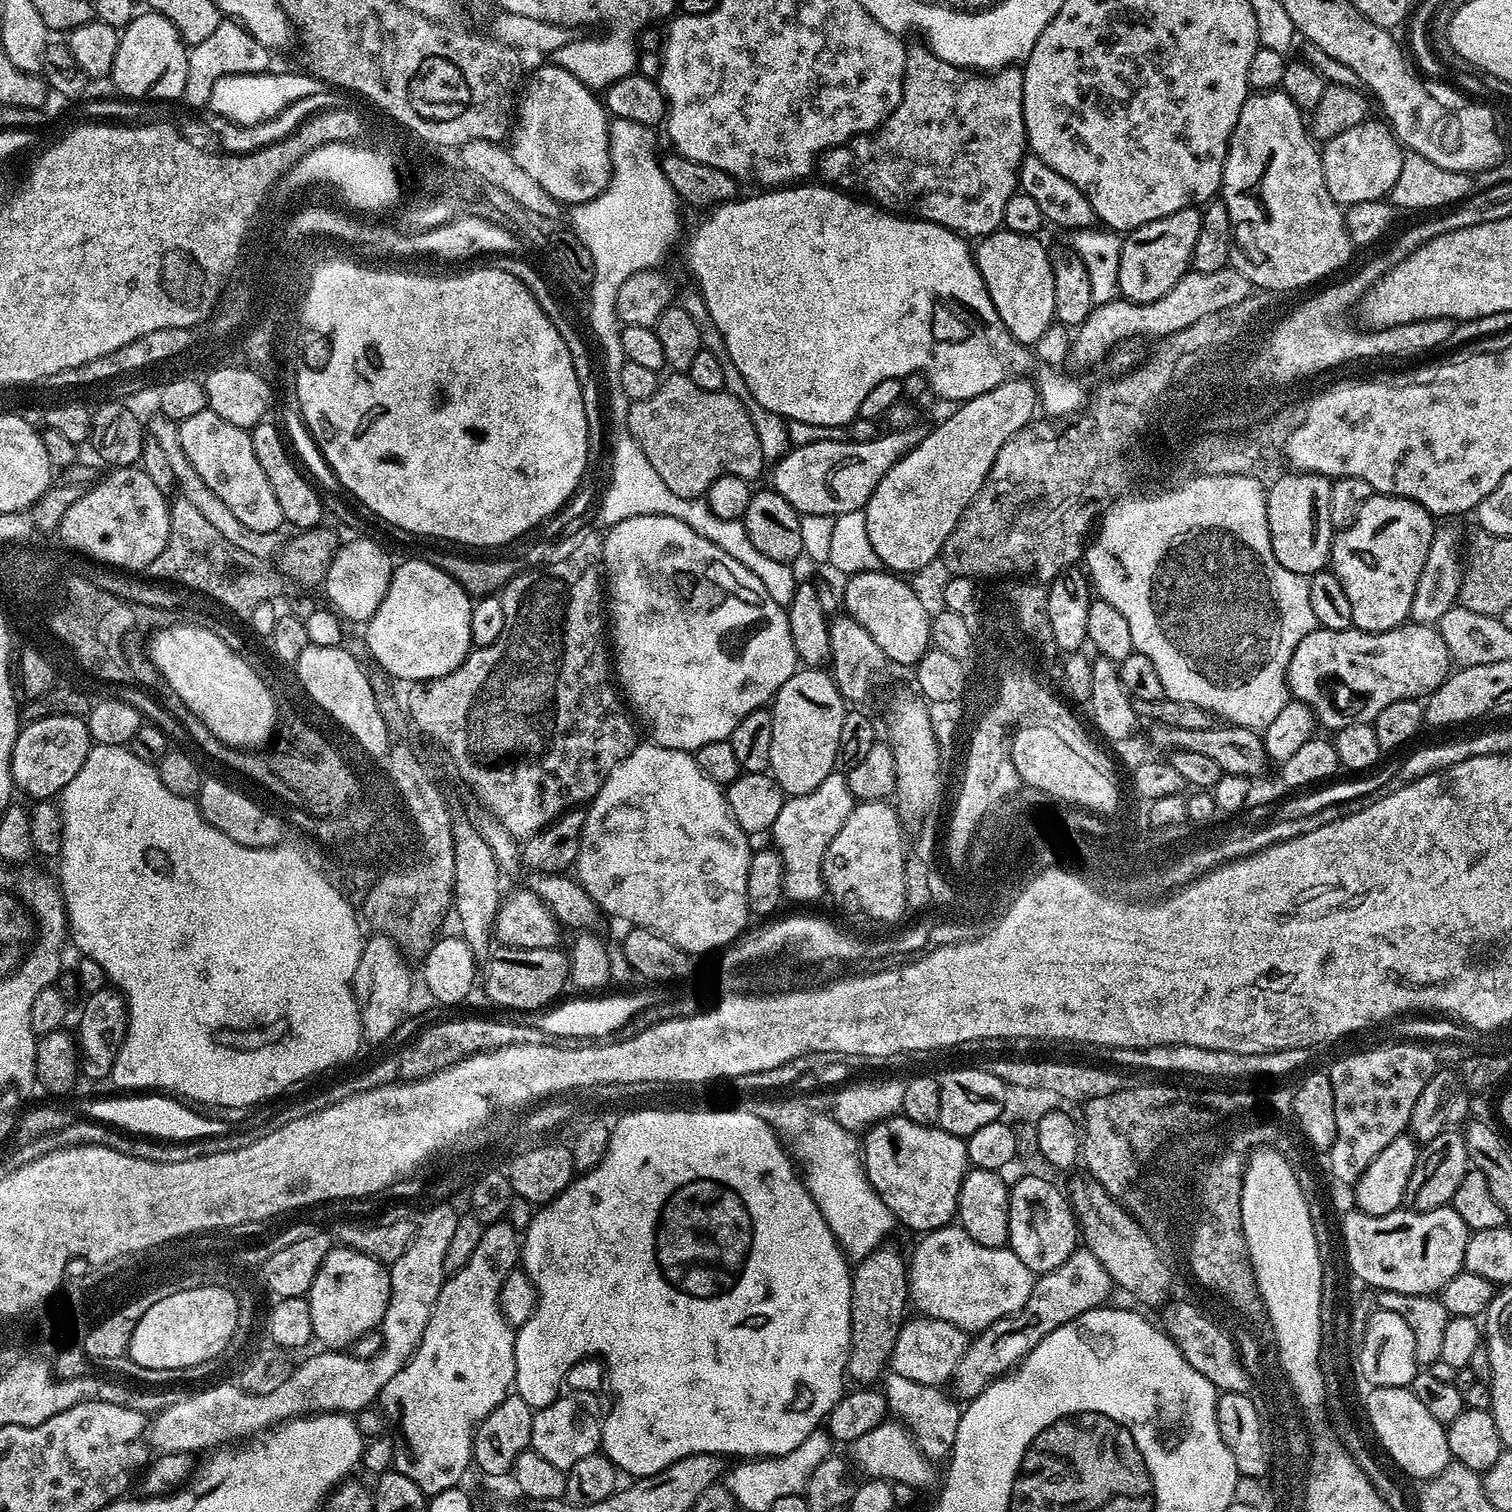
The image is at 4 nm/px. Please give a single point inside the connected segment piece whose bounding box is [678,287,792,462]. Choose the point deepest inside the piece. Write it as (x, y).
(772, 430)

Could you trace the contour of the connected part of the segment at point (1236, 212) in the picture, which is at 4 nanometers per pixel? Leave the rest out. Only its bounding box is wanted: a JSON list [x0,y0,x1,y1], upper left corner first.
[1220,90,1354,293]

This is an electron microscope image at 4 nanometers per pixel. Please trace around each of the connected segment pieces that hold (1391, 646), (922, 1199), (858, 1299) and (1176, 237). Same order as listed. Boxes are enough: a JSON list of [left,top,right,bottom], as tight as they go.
[[1288,622,1450,730],[864,1114,970,1234],[847,1244,910,1386],[1119,206,1203,304]]

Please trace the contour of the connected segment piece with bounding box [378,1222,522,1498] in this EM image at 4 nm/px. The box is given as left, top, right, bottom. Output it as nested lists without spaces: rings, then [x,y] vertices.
[[[507,1222],[487,1225],[477,1248],[474,1249],[474,1254],[470,1254],[470,1262],[466,1262],[466,1266],[462,1266],[457,1272],[451,1273],[445,1279],[442,1290],[438,1294],[438,1302],[434,1302],[430,1322],[426,1322],[426,1330],[422,1334],[420,1345],[416,1347],[415,1354],[409,1358],[408,1363],[404,1365],[404,1369],[398,1374],[394,1374],[394,1378],[390,1378],[390,1382],[386,1382],[386,1386],[382,1386],[380,1391],[379,1407],[382,1409],[387,1423],[391,1427],[393,1424],[396,1427],[397,1434],[401,1436],[401,1445],[396,1444],[392,1448],[392,1460],[396,1463],[393,1464],[395,1471],[406,1474],[406,1478],[410,1478],[410,1482],[417,1484],[424,1491],[425,1496],[429,1498],[437,1496],[442,1490],[455,1488],[461,1483],[460,1479],[468,1472],[468,1464],[470,1468],[473,1463],[472,1438],[477,1424],[486,1419],[490,1414],[490,1410],[494,1410],[494,1406],[498,1406],[498,1402],[502,1402],[513,1391],[516,1383],[516,1332],[512,1325],[506,1322],[506,1318],[500,1309],[500,1291],[502,1290],[502,1282],[506,1282],[506,1274],[510,1274],[515,1270],[521,1256],[522,1244],[518,1239],[516,1229],[511,1228]]]

